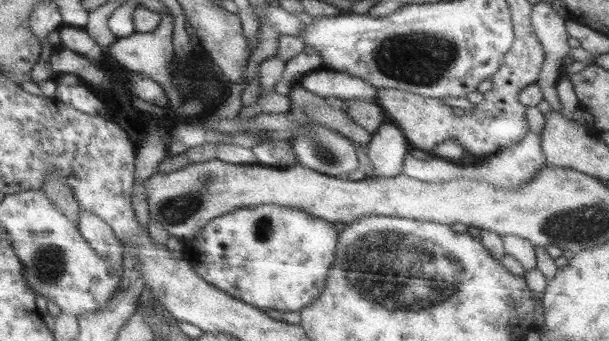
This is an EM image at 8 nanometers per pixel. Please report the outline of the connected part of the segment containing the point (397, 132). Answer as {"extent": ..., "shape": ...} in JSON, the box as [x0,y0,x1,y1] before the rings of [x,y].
{"extent":[366,118,411,178],"shape":[[[386,118],[373,133],[367,146],[374,173],[371,177],[366,174],[366,178],[394,178],[404,175],[403,158],[411,146],[396,121]]]}

